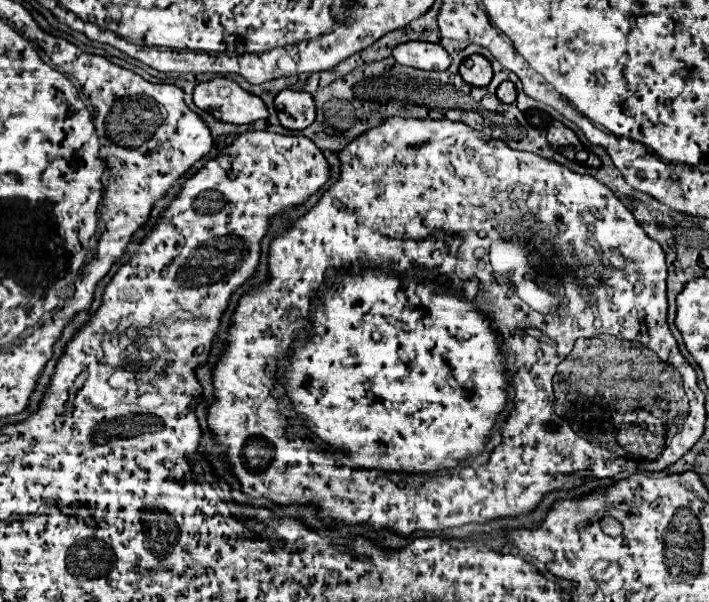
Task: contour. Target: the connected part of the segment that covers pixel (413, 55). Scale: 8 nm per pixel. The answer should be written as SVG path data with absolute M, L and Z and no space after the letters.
M404 42L392 50L392 56L402 66L412 66L420 70L446 70L450 66L450 56L440 44L430 42Z

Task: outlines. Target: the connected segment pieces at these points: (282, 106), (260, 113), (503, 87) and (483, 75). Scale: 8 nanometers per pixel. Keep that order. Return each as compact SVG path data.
M282 90L274 98L274 106L278 112L278 120L288 130L304 130L316 118L314 100L308 92L296 90Z
M214 78L200 82L194 88L194 104L200 110L210 112L216 120L228 124L252 124L260 118L268 118L264 102L242 90L230 78Z
M502 82L498 86L498 98L504 102L504 104L510 104L516 100L516 88L512 82Z
M472 54L460 64L460 76L472 86L488 86L490 72L492 72L490 62L480 54Z

